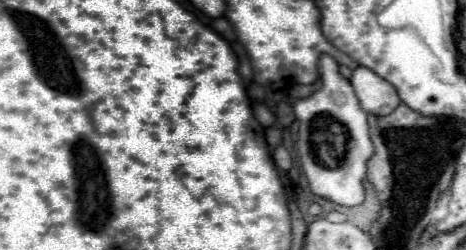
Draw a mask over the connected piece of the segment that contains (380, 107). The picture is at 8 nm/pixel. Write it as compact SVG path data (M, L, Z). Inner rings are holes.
M355 68L351 76L351 86L355 88L359 106L363 106L367 114L391 114L391 110L401 104L395 88L369 68Z

